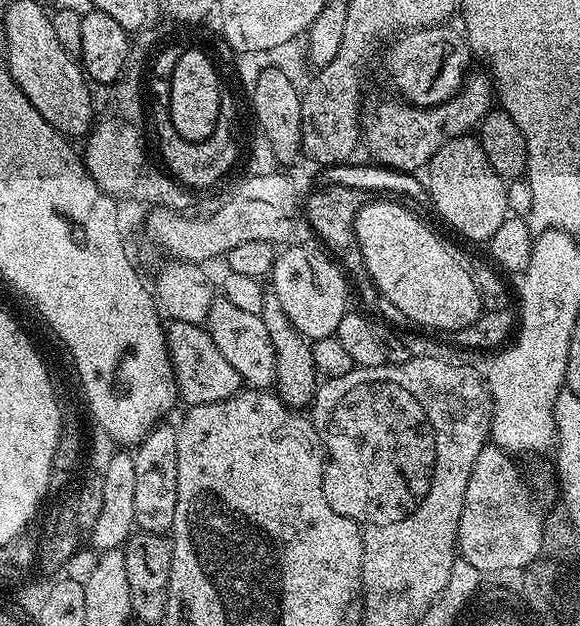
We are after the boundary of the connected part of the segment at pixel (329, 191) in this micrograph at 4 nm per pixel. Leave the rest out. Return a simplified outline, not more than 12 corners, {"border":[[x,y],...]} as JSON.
{"border":[[324,184],[307,219],[366,312],[381,306],[356,239],[368,192]]}

